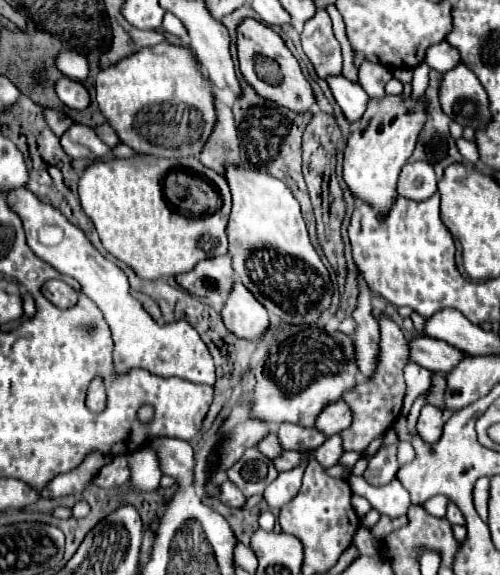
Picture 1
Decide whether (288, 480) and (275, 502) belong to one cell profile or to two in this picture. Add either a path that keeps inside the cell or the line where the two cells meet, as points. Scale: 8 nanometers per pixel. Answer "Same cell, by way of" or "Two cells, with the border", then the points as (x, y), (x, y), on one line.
Same cell, by way of (281, 489)

